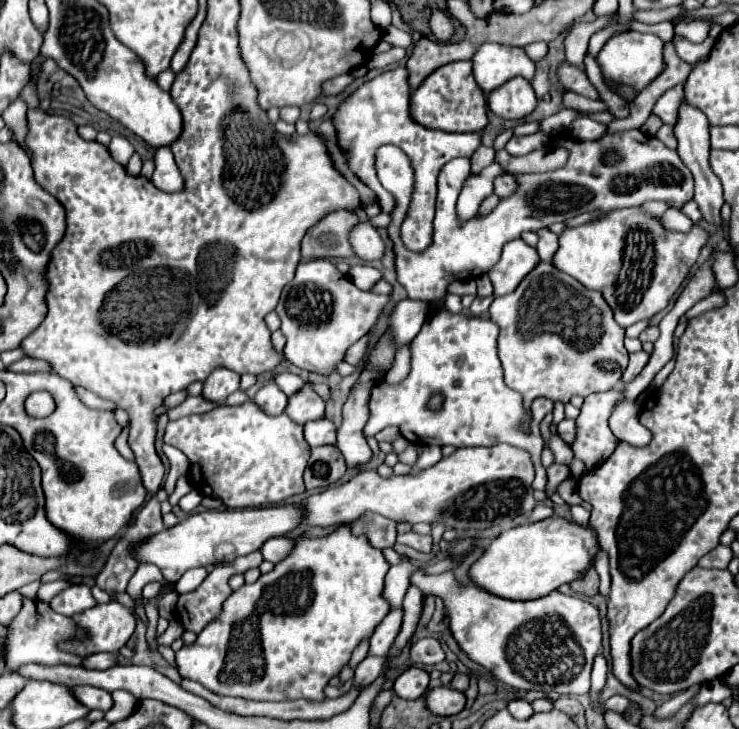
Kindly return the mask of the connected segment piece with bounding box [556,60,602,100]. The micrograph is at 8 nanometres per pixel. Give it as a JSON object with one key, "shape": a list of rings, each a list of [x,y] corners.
{"shape":[[[566,60],[560,62],[556,70],[556,80],[564,92],[576,92],[576,94],[588,96],[590,100],[602,100],[596,86],[588,80],[586,70],[582,70],[580,66],[574,66],[572,62],[566,62]]]}

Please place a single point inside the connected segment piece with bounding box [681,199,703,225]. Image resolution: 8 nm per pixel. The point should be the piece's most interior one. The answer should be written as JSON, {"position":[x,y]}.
{"position":[690,209]}

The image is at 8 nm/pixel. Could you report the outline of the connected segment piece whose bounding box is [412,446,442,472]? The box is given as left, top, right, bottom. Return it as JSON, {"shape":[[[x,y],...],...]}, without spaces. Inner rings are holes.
{"shape":[[[426,446],[426,448],[422,450],[422,454],[420,454],[420,458],[416,460],[416,464],[414,464],[412,468],[414,468],[414,472],[426,470],[426,468],[434,466],[434,464],[440,462],[440,460],[442,460],[442,458],[440,458],[440,448],[438,448],[438,446]]]}

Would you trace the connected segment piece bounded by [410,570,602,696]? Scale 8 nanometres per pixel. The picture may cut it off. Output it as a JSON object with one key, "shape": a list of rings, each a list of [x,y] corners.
{"shape":[[[422,570],[412,572],[410,584],[418,586],[422,592],[434,592],[444,600],[448,610],[450,630],[458,646],[468,654],[468,658],[488,670],[500,682],[516,688],[516,690],[532,690],[534,686],[546,694],[586,694],[590,690],[590,670],[594,656],[602,648],[602,622],[600,612],[588,600],[562,594],[554,590],[552,594],[530,600],[530,602],[514,602],[506,598],[492,596],[478,586],[458,586],[452,572],[446,574],[424,574]]]}

